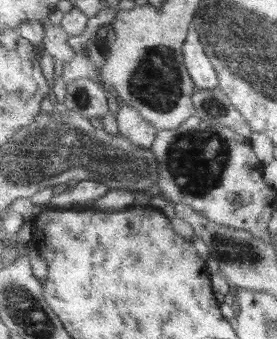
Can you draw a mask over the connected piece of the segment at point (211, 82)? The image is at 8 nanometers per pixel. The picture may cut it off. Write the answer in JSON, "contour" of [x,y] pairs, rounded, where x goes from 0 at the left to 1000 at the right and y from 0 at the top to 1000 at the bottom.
{"contour":[[[682,77],[657,136],[657,177],[704,265],[783,260],[783,224],[736,159],[711,100]]]}

